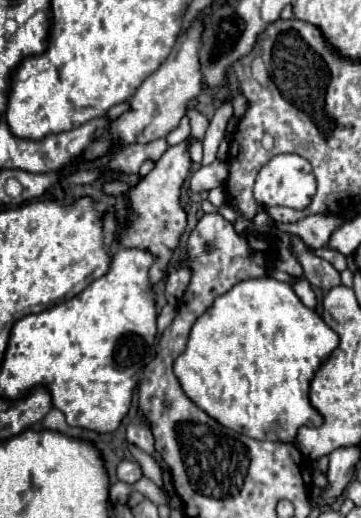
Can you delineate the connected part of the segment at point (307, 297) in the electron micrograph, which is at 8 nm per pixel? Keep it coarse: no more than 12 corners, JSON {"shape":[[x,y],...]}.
{"shape":[[304,275],[294,279],[292,289],[308,307],[316,305],[314,291]]}

